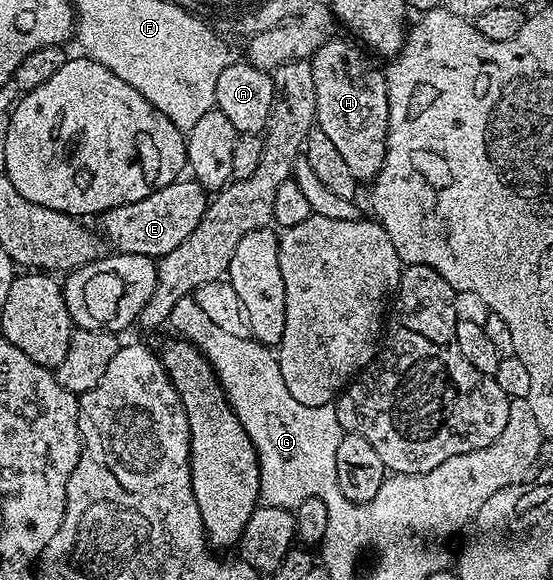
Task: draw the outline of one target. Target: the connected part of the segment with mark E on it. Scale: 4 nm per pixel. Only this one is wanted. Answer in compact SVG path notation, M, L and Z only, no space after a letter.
M183 180L170 181L165 187L154 189L143 199L106 211L107 237L115 244L114 248L118 252L158 259L169 255L173 247L177 247L184 239L189 239L189 235L193 235L207 210L209 193L198 181Z

